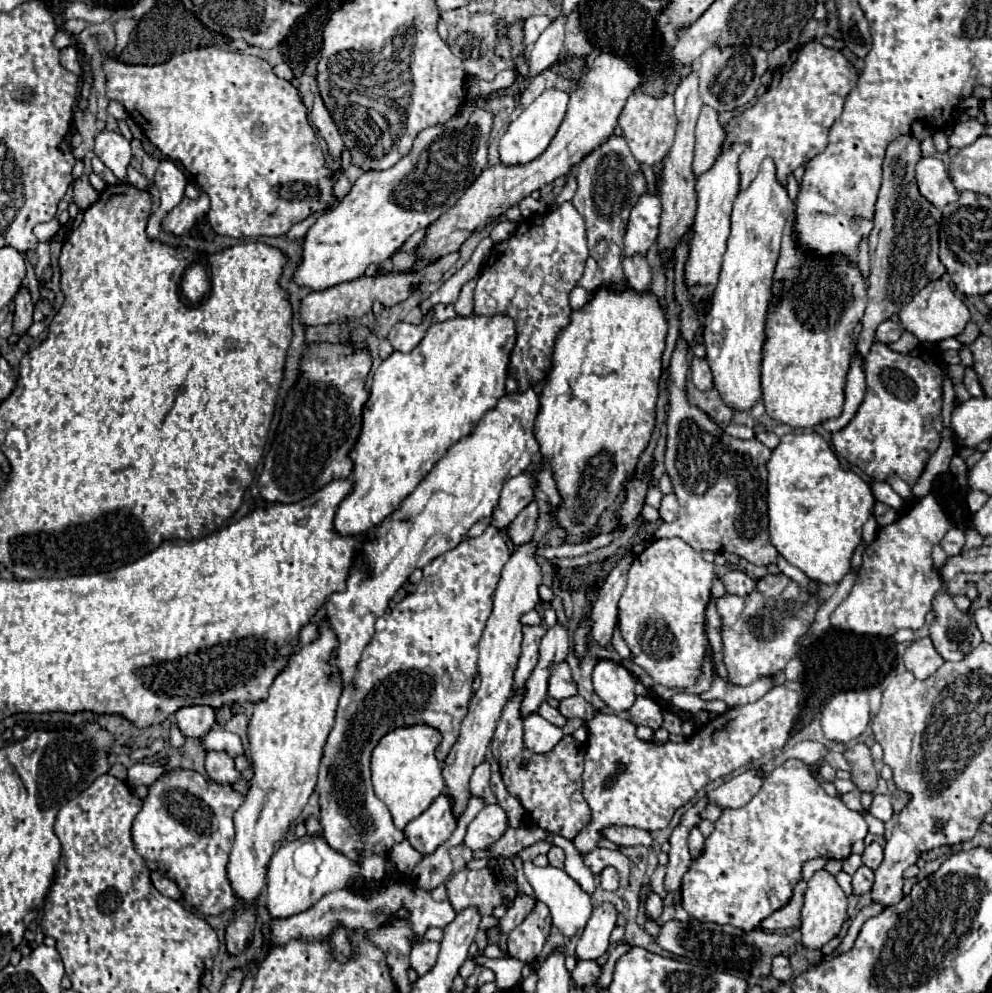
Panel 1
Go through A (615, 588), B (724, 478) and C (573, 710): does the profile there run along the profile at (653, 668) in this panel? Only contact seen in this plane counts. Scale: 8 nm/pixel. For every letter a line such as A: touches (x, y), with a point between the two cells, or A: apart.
A: touches (623, 590)
B: touches (681, 540)
C: apart

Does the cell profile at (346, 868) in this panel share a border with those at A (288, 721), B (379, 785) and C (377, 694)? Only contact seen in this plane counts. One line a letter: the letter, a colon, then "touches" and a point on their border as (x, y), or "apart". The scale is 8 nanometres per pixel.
A: touches (267, 870)
B: apart
C: touches (346, 854)

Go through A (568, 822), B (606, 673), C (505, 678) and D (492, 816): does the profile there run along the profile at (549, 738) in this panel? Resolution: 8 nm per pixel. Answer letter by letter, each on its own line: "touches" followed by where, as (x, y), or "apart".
A: touches (532, 750)
B: apart
C: apart
D: apart

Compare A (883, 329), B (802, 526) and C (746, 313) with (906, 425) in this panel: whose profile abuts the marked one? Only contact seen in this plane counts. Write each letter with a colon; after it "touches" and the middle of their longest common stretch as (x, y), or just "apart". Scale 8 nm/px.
A: touches (882, 342)
B: touches (833, 449)
C: apart

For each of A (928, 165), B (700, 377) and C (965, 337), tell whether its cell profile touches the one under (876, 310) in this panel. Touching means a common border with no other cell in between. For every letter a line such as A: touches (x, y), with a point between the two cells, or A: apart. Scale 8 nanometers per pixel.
A: touches (919, 189)
B: apart
C: apart

